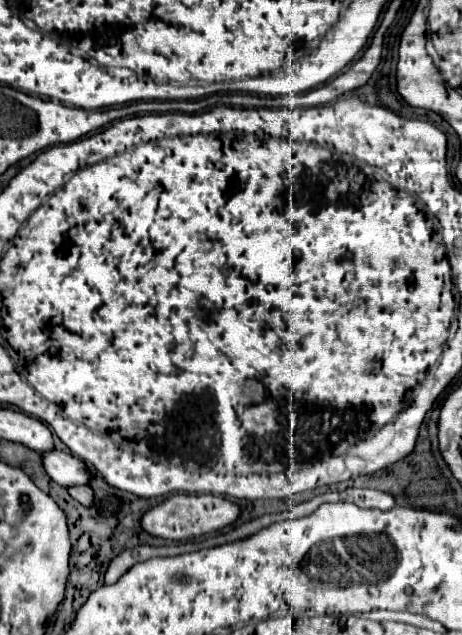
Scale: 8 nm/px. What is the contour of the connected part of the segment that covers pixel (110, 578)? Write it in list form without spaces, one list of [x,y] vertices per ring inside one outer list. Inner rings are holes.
[[[125,550],[115,560],[111,560],[107,574],[105,574],[105,584],[115,584],[127,570],[129,568],[127,568],[127,550]]]

